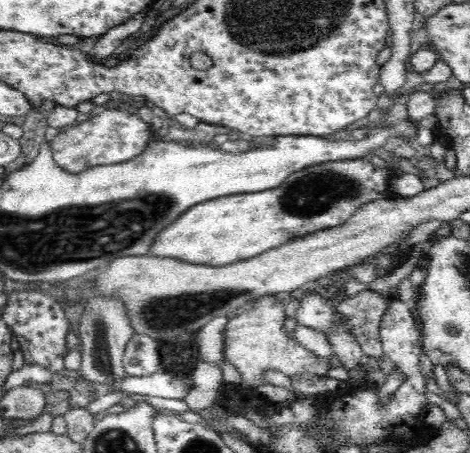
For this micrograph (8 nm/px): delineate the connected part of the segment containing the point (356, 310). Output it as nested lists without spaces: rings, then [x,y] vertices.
[[[363,290],[347,298],[342,297],[342,293],[340,293],[339,297],[335,300],[335,307],[337,307],[338,312],[346,319],[347,326],[352,331],[357,342],[359,342],[361,350],[377,360],[380,360],[384,354],[380,339],[380,328],[385,312],[388,310],[389,302],[390,300],[387,297],[382,297],[372,290]]]

